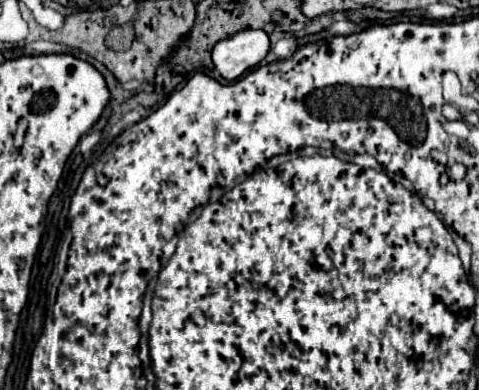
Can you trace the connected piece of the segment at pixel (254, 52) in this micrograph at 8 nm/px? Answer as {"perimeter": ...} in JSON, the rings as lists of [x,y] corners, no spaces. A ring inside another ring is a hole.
{"perimeter":[[[242,30],[214,46],[212,62],[224,80],[236,80],[254,68],[268,50],[270,42],[264,30]]]}

